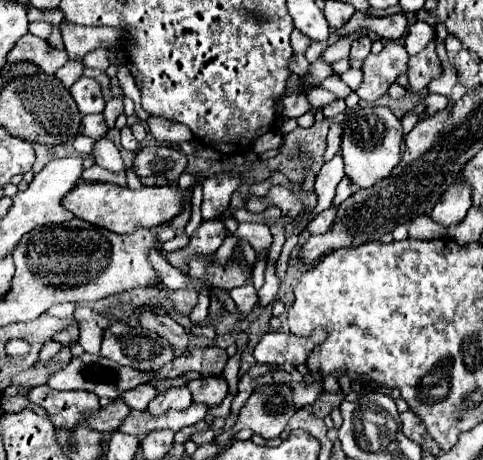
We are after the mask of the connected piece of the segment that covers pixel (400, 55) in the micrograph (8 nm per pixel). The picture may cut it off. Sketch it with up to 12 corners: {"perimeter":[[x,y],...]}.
{"perimeter":[[386,44],[362,66],[360,100],[376,102],[408,74],[406,48]]}

